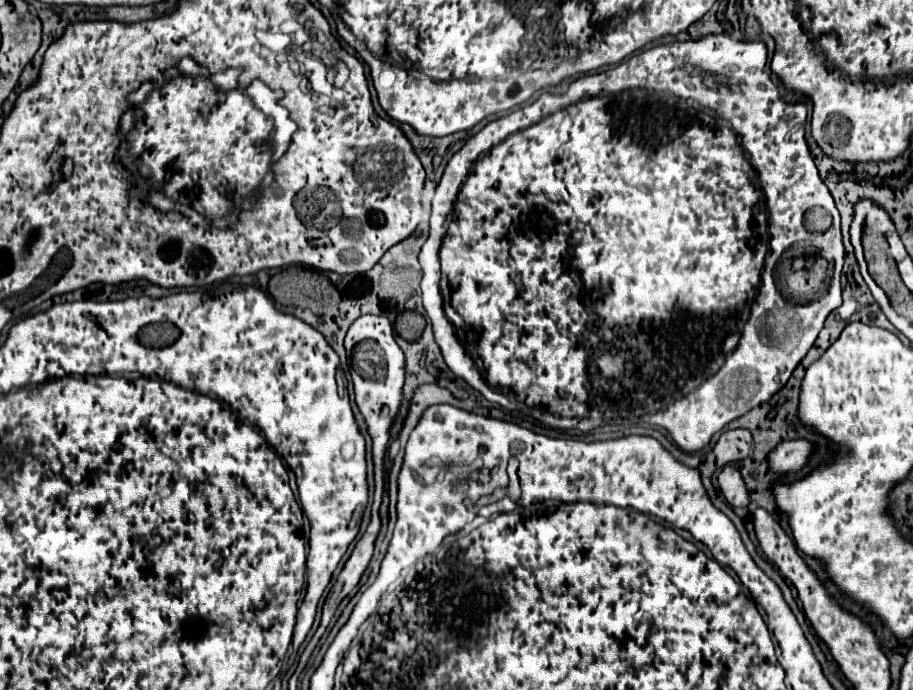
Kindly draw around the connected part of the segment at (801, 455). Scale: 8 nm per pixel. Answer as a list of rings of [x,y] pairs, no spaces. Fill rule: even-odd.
[[[788,440],[776,446],[774,452],[770,452],[770,468],[774,473],[784,475],[800,470],[808,456],[812,454],[812,444],[808,440]]]

